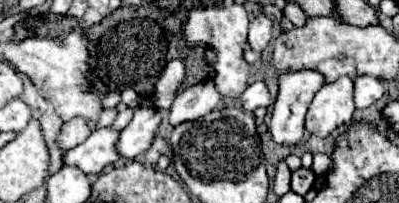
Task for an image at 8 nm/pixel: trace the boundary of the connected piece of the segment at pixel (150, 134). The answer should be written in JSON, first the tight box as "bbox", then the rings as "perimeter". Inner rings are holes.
{"bbox":[115,108,161,160],"perimeter":[[[137,108],[133,120],[119,132],[119,140],[115,144],[117,154],[127,160],[143,154],[151,146],[159,124],[161,124],[159,110]]]}

